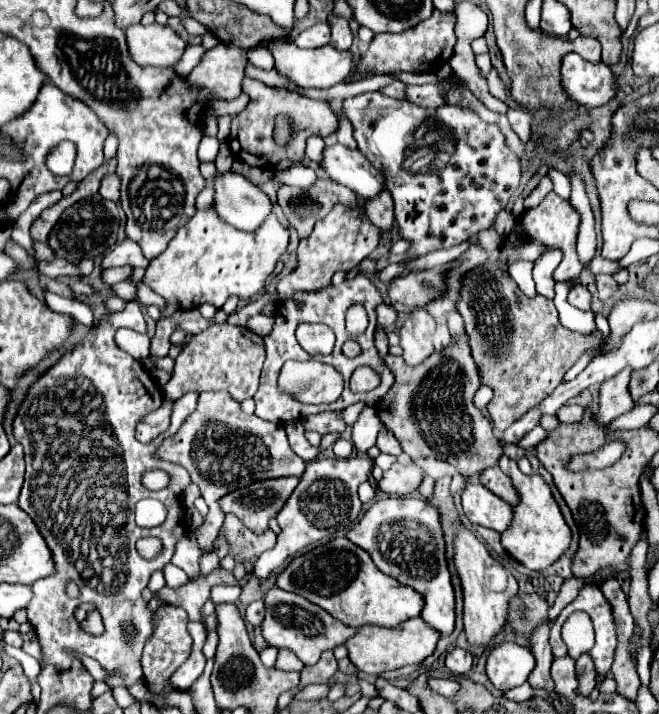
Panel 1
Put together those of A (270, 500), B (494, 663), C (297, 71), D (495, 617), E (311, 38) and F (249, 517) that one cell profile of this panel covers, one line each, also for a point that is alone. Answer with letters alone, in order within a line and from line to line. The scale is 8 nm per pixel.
A F
B
C
D
E

